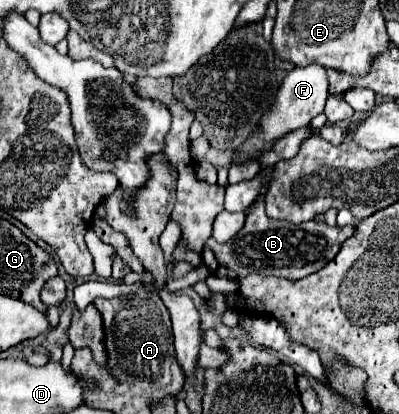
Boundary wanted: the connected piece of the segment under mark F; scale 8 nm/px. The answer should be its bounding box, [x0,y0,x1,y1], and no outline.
[218,64,328,186]

